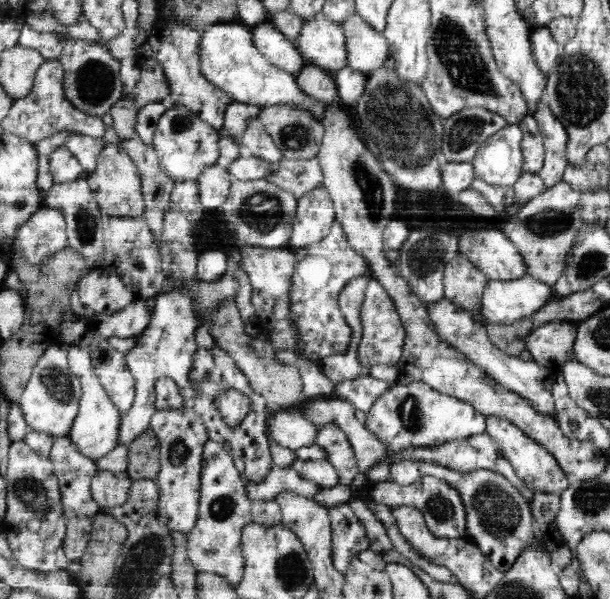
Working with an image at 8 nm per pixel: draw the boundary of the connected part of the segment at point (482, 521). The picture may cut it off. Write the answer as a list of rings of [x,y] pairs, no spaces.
[[[399,462],[391,466],[389,480],[399,487],[408,488],[427,476],[439,478],[461,491],[467,511],[469,511],[467,538],[475,542],[495,568],[502,573],[513,566],[527,544],[533,544],[541,538],[539,533],[532,531],[530,510],[520,498],[519,491],[498,473],[484,469],[461,473],[445,466]]]

